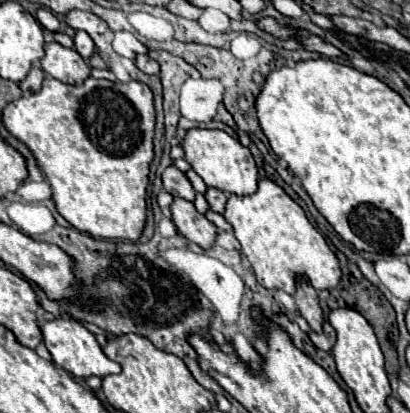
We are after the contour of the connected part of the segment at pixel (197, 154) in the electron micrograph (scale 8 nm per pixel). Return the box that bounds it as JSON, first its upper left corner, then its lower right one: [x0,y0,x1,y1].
[182,129,258,195]

